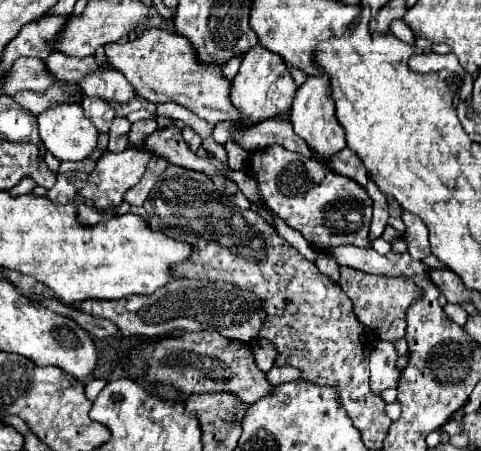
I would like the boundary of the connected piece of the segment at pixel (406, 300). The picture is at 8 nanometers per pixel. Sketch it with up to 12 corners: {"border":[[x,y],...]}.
{"border":[[341,266],[355,316],[381,340],[405,336],[411,278]]}

